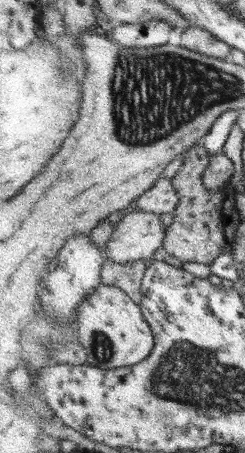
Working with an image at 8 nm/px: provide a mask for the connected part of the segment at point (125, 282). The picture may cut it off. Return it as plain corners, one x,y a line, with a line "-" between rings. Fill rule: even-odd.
107,260
102,271
102,284
118,286
127,291
127,294
141,305
143,302
142,280
146,270
146,263
134,262
119,265

